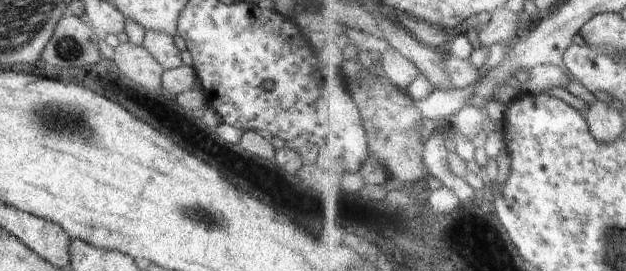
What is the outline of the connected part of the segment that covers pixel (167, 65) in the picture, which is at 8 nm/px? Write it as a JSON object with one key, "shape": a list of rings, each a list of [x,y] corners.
{"shape":[[[145,32],[142,46],[158,61],[165,70],[172,70],[184,65],[180,50],[173,38],[161,32]]]}

